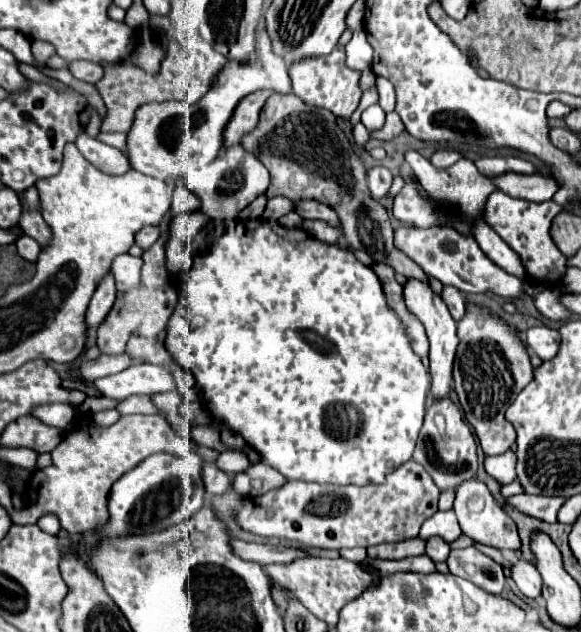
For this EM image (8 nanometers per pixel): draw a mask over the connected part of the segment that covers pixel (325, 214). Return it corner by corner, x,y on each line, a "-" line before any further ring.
300,199
296,201
296,213
302,219
320,219
326,221
330,227
340,227
340,219
336,215
336,211
332,211
332,207
314,201
314,199

